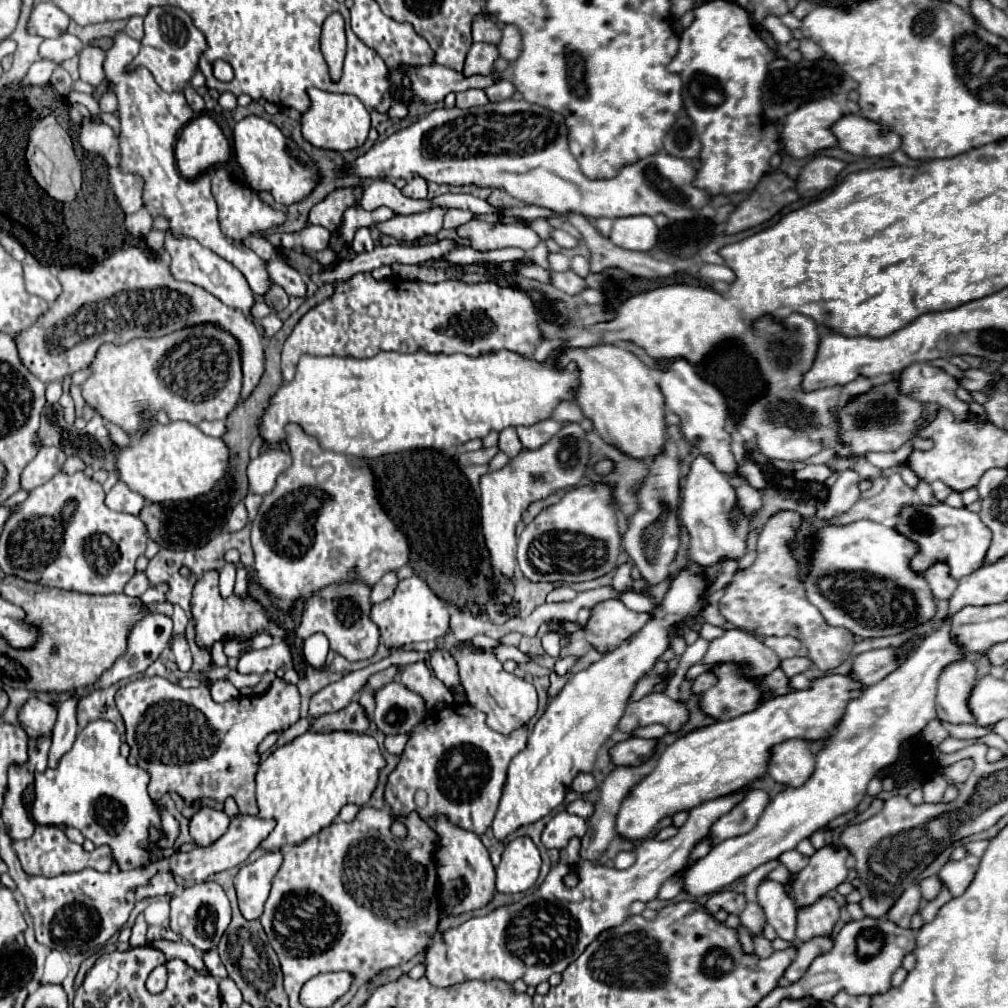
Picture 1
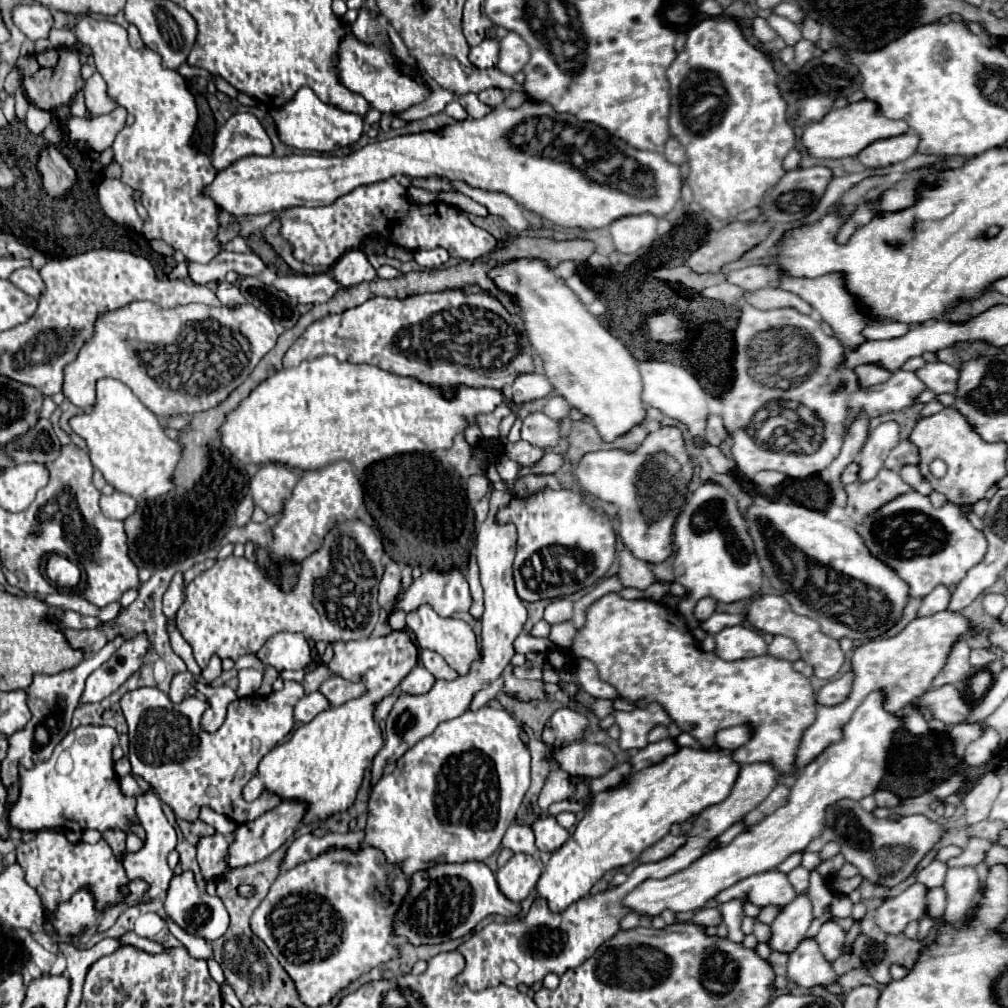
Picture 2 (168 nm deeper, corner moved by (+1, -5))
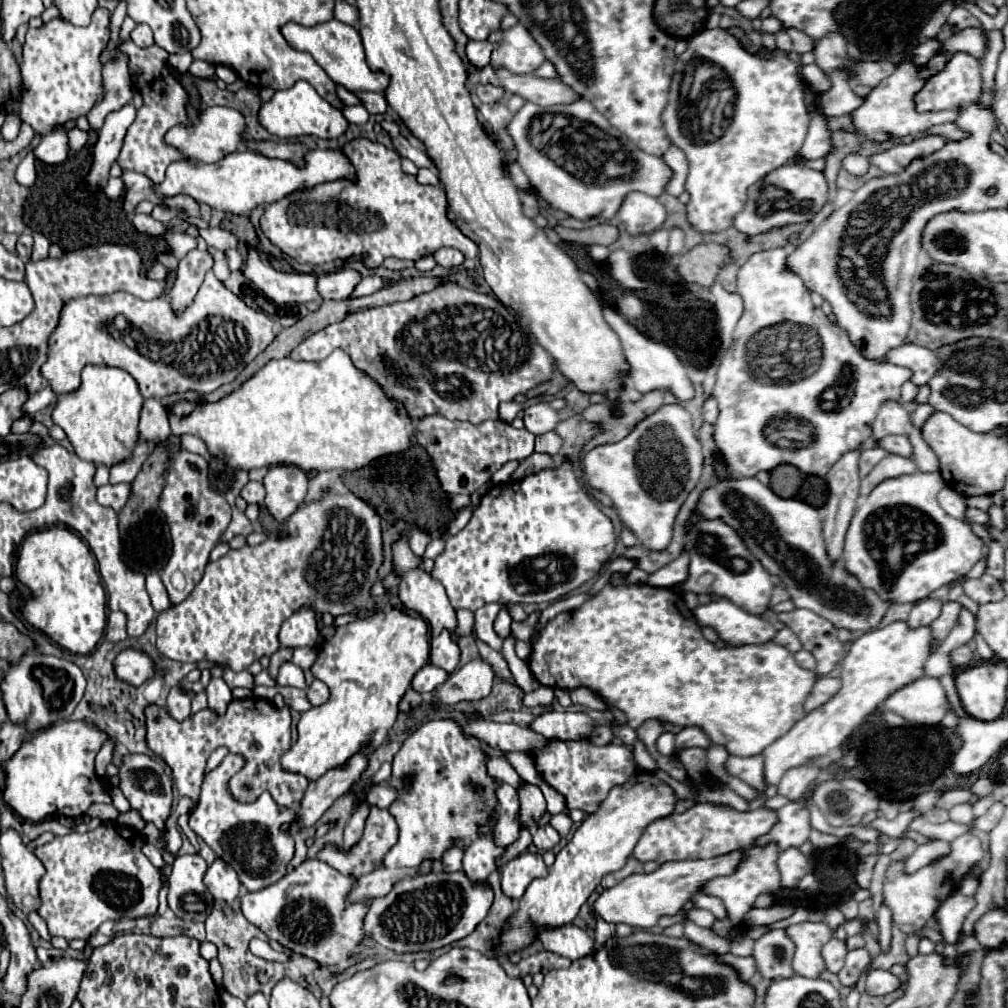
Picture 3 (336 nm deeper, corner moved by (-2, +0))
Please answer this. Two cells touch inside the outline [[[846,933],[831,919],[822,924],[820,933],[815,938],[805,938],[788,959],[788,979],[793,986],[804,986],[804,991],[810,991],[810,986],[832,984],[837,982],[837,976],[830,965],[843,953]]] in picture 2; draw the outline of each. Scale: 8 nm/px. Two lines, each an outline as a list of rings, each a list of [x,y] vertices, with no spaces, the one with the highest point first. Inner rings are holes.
[[[835,919],[822,924],[821,931],[815,939],[827,962],[834,962],[843,953],[845,937],[846,933]]]
[[[805,938],[794,953],[789,954],[788,959],[788,979],[793,986],[804,986],[804,991],[810,991],[810,986],[832,984],[837,982],[837,976],[826,958],[823,957],[822,951],[815,938]]]

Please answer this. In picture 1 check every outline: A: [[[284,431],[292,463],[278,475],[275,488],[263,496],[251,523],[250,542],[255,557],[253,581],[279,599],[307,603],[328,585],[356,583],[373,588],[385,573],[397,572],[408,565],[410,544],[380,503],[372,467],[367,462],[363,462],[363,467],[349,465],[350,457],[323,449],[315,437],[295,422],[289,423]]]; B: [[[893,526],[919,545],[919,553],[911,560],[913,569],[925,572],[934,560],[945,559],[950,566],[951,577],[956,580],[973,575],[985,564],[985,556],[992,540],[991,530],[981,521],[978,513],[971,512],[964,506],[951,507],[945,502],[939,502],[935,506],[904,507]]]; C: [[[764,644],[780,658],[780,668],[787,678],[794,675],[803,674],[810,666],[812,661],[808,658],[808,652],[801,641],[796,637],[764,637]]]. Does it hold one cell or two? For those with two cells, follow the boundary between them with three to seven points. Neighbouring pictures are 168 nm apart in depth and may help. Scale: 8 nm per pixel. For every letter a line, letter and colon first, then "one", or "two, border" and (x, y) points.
A: one
B: one
C: two, border (807, 658), (805, 656), (791, 656), (780, 660)

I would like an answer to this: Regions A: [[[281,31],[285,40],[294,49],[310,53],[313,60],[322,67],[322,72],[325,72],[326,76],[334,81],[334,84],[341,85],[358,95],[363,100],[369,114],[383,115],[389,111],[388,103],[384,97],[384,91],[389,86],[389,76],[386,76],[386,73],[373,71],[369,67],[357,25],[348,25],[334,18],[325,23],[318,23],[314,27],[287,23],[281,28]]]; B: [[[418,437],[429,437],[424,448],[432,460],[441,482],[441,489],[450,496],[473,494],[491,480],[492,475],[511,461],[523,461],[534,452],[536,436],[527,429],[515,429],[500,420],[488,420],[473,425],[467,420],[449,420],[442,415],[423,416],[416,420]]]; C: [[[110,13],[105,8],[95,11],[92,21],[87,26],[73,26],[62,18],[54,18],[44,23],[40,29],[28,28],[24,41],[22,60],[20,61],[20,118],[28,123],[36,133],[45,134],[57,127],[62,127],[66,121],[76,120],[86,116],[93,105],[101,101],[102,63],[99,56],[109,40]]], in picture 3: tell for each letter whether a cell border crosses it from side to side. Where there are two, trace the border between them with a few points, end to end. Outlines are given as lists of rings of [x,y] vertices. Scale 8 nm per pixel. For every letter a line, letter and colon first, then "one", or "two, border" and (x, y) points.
A: two, border (356, 94), (361, 91), (374, 91), (383, 94)
B: one
C: one

